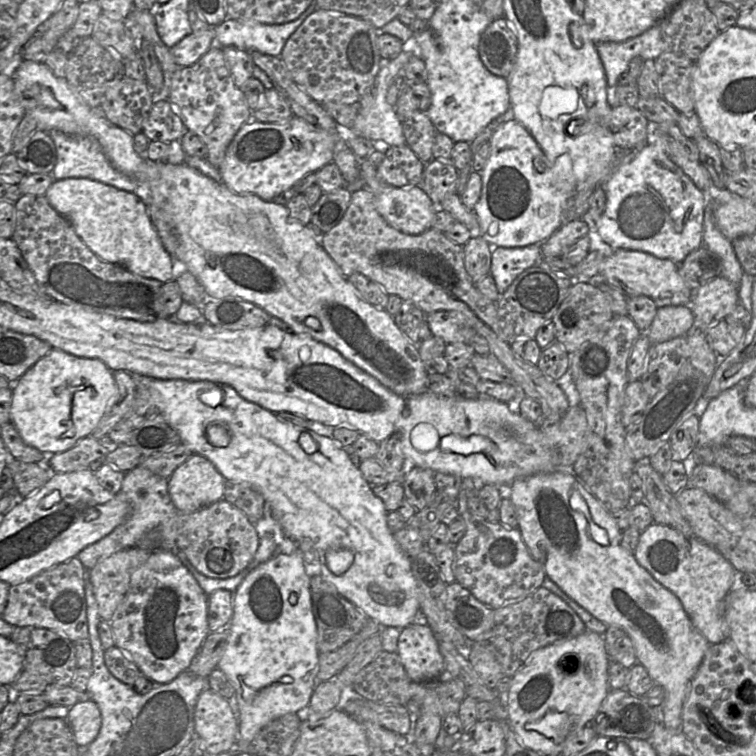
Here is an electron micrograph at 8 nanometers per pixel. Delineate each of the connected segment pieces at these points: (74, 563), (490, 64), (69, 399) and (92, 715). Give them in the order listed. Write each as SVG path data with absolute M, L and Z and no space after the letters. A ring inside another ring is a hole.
M77 558L44 570L33 578L10 586L2 619L16 627L50 629L71 642L88 639L85 570Z
M505 17L492 20L481 35L479 56L492 74L508 78L517 60L516 32Z
M57 348L51 349L45 356L40 358L19 378L18 381L9 381L9 387L13 391L10 422L15 426L21 438L26 444L37 448L43 454L55 454L64 452L76 445L80 439L90 436L98 426L109 404L116 395L116 383L113 378L113 373L100 359L75 356Z
M84 698L69 708L67 722L79 748L88 747L101 728L101 713L97 704Z

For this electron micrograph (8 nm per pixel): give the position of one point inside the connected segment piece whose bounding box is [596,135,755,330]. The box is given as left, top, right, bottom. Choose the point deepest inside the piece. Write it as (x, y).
(652, 206)

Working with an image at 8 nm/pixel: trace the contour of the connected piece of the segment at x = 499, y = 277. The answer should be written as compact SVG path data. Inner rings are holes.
M540 244L493 247L489 274L494 278L499 294L503 294L523 271L541 265L542 258Z

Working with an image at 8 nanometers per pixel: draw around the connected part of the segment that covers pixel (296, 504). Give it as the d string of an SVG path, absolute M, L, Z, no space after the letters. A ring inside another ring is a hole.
M137 377L137 385L147 388L158 409L157 415L163 417L179 434L182 444L193 454L205 457L226 480L249 485L262 494L282 534L294 540L298 550L314 549L319 557L323 579L333 584L342 596L369 619L377 621L382 627L397 628L405 628L418 620L420 603L411 559L401 550L388 527L388 511L383 501L373 493L372 485L363 477L359 466L332 437L319 435L308 427L285 423L276 414L243 399L228 385L210 381L159 380L148 377ZM214 388L223 391L224 399L219 406L210 407L203 404L199 396ZM214 422L227 426L229 430L230 441L225 447L215 447L207 439L207 427ZM337 548L349 549L354 554L352 565L341 575L332 573L326 562L326 552Z

